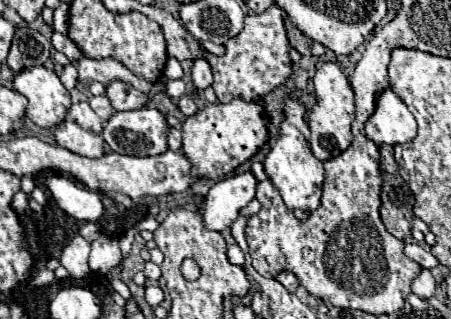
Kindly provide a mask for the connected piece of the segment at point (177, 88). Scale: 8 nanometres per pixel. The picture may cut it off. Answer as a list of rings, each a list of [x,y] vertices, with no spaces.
[[[162,77],[160,81],[166,85],[166,91],[164,91],[164,93],[166,93],[170,99],[174,99],[174,101],[176,101],[176,99],[180,99],[180,97],[184,95],[184,91],[186,91],[184,81],[180,81],[180,79],[178,79],[178,81],[170,81],[170,79]]]

